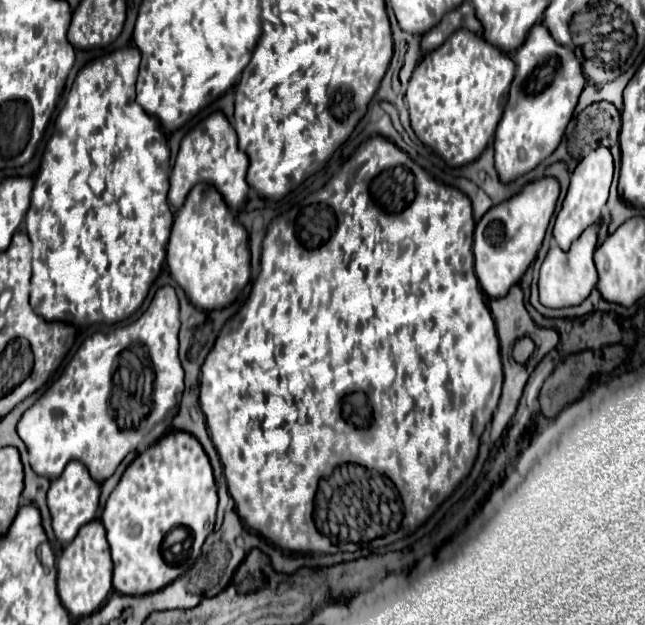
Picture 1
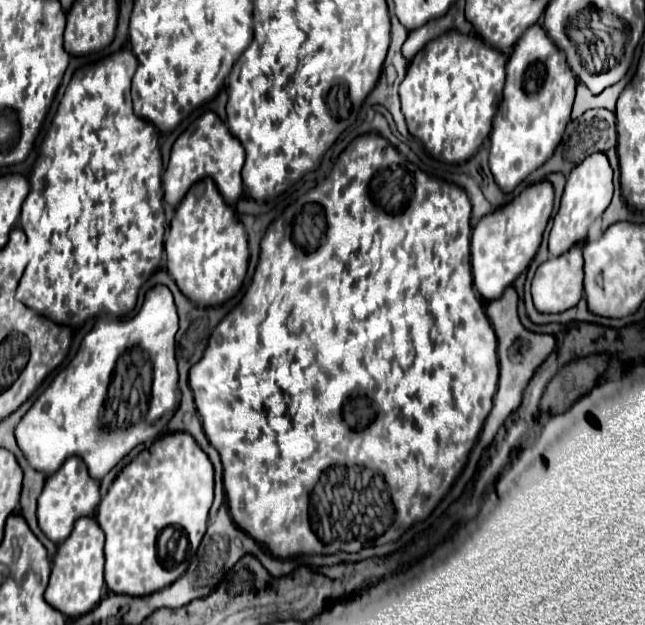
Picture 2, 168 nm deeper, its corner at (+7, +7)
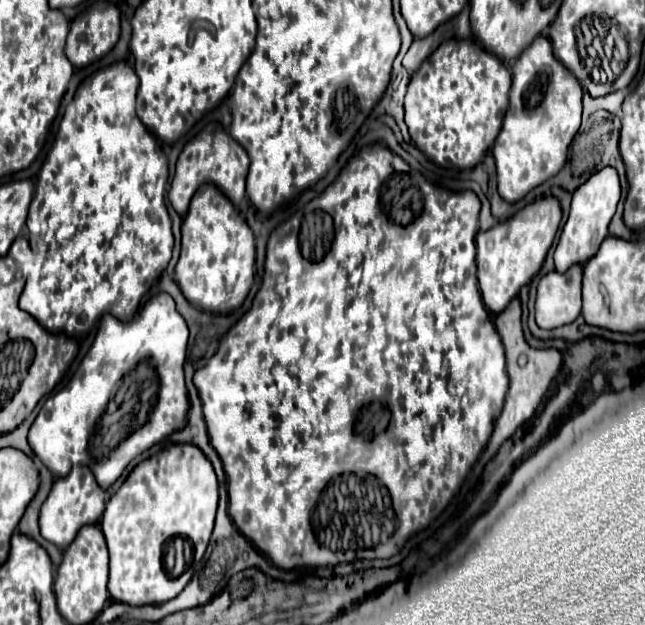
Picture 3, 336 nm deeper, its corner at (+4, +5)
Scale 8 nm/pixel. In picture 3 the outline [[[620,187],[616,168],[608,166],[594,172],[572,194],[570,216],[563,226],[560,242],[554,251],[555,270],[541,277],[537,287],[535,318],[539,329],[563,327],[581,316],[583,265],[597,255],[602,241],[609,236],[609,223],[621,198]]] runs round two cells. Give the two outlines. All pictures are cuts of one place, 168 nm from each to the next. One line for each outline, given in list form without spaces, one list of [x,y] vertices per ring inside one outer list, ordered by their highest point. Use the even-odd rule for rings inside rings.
[[[608,166],[594,172],[581,187],[574,191],[571,198],[570,216],[563,226],[560,242],[553,256],[555,270],[558,273],[566,273],[574,265],[583,266],[597,255],[602,241],[609,236],[609,223],[616,213],[618,201],[621,198],[620,187],[616,168]]]
[[[574,265],[566,273],[553,270],[541,278],[535,301],[539,329],[563,327],[581,316],[583,266]]]

